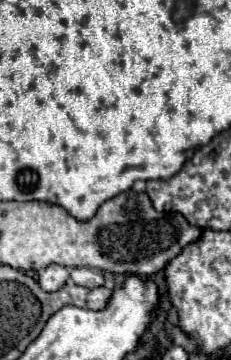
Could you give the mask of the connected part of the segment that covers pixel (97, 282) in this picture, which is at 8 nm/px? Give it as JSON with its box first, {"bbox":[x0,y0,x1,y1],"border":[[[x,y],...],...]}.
{"bbox":[70,268,104,288],"border":[[[72,268],[70,270],[70,276],[76,284],[80,286],[86,286],[86,288],[98,288],[104,284],[104,274],[100,270],[94,270],[94,268]]]}

